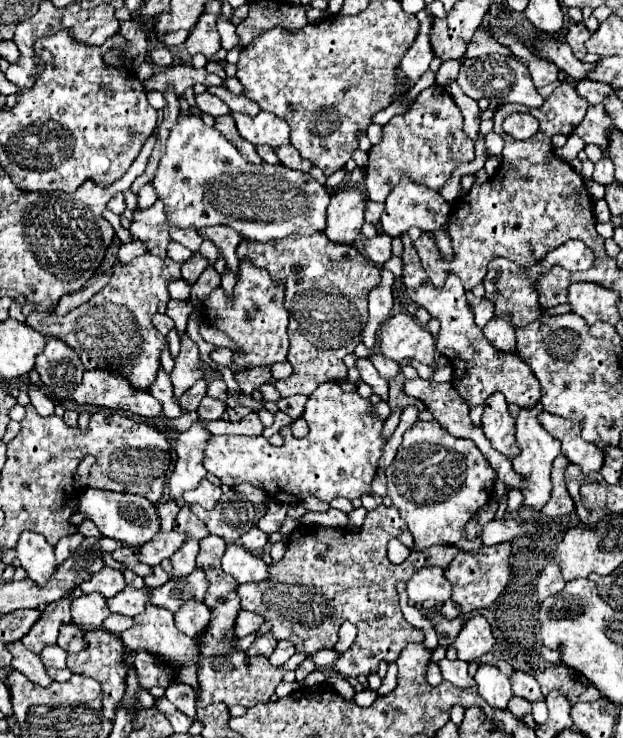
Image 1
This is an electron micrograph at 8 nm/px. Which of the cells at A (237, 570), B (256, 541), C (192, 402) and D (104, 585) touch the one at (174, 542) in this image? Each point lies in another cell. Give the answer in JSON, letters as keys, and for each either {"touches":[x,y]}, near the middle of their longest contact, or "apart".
{"A":"apart","B":"apart","C":"apart","D":"apart"}

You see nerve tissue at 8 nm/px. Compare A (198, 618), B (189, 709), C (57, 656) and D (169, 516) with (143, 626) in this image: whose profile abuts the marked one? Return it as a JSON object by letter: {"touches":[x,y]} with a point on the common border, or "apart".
{"A":{"touches":[180,629]},"B":{"touches":[186,683]},"C":"apart","D":"apart"}

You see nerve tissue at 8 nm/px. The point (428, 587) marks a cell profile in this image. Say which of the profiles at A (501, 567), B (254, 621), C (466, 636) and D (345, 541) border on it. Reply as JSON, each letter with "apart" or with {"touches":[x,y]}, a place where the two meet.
{"A":{"touches":[448,582]},"B":"apart","C":"apart","D":{"touches":[422,567]}}

